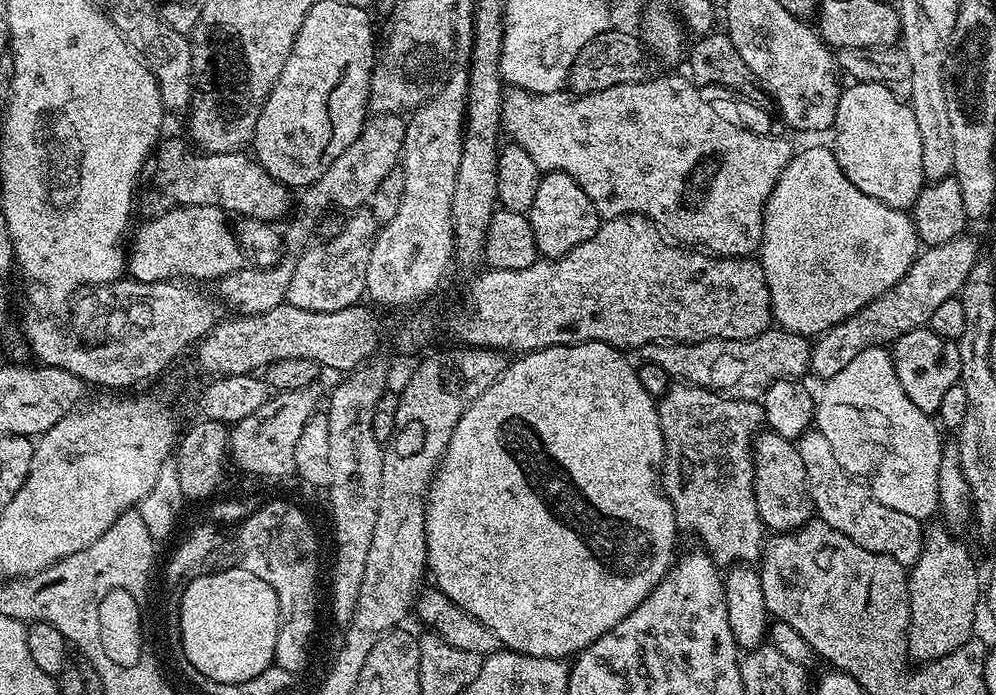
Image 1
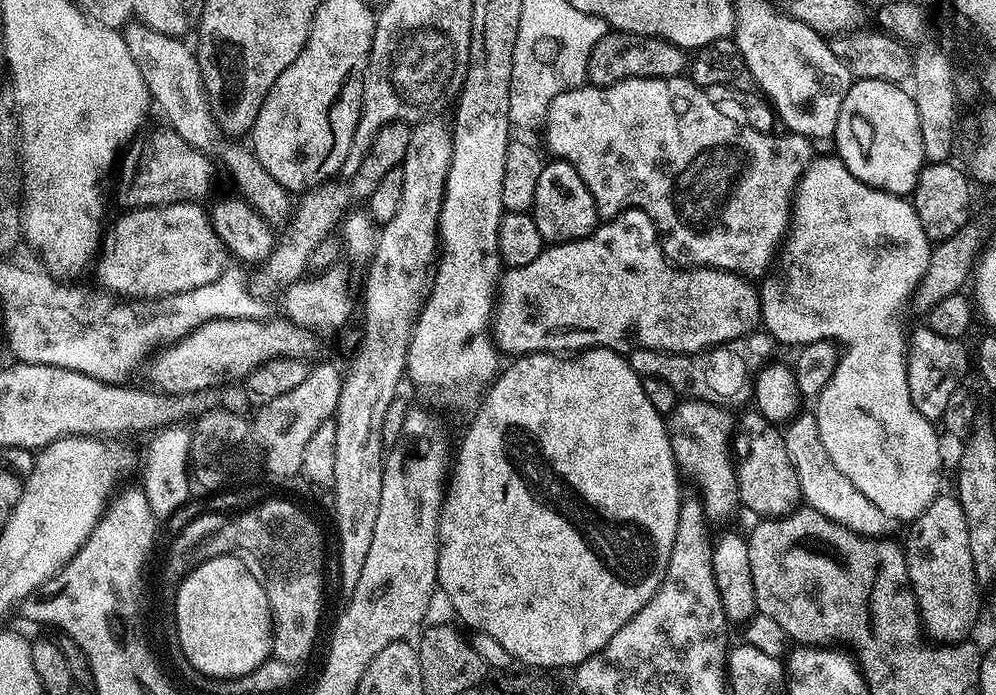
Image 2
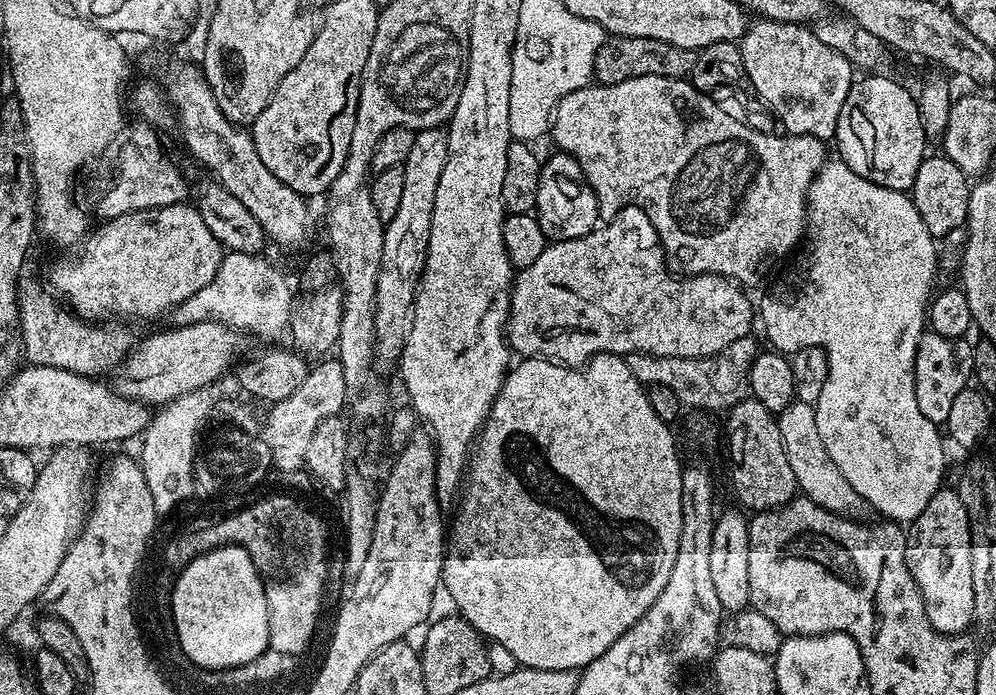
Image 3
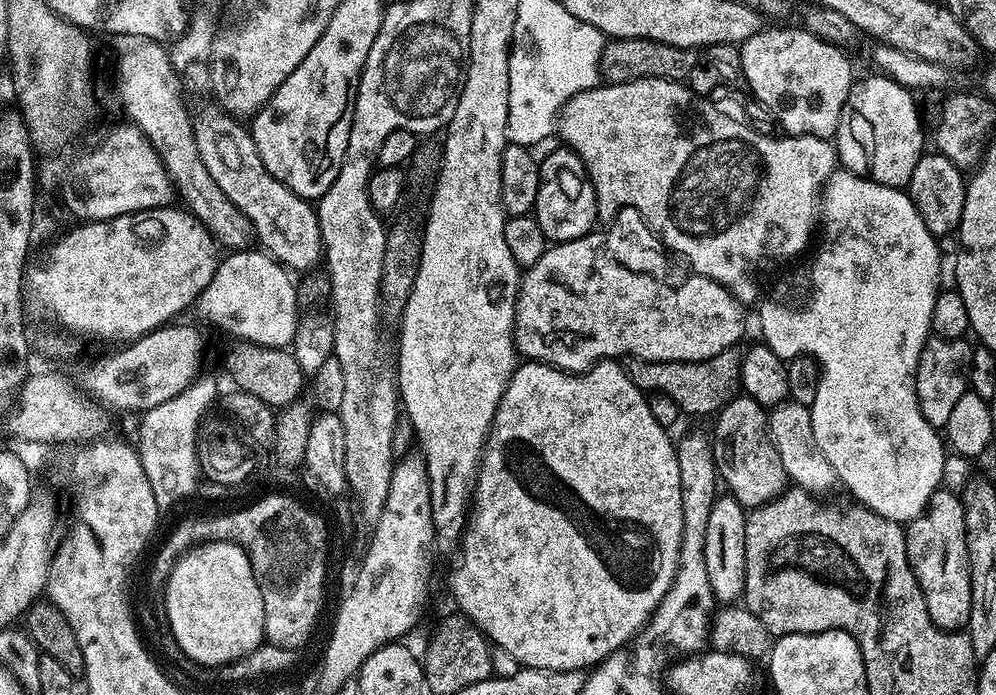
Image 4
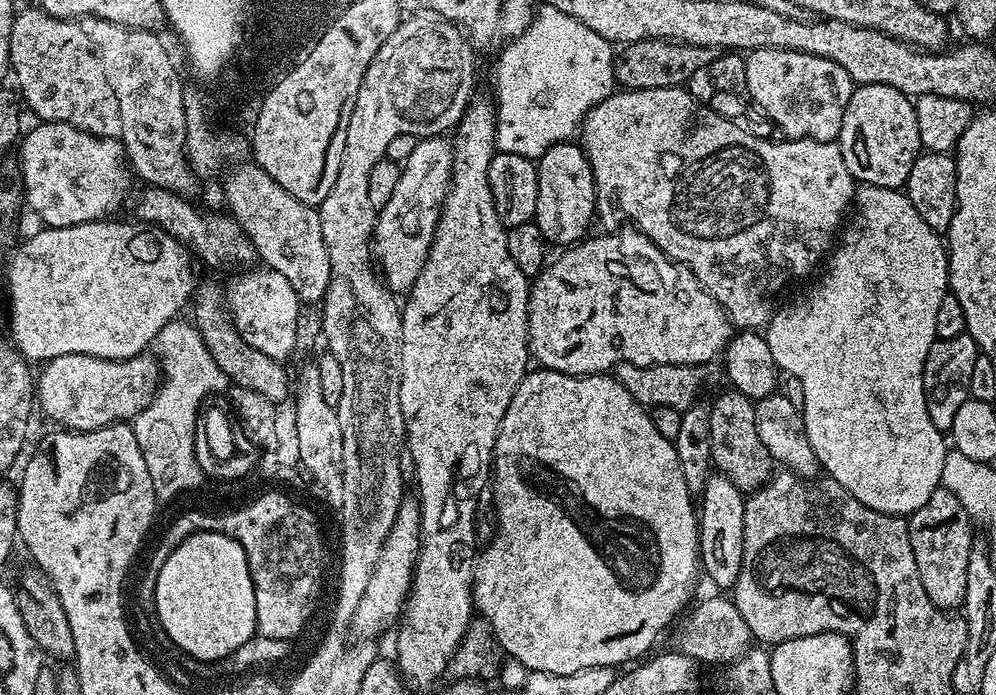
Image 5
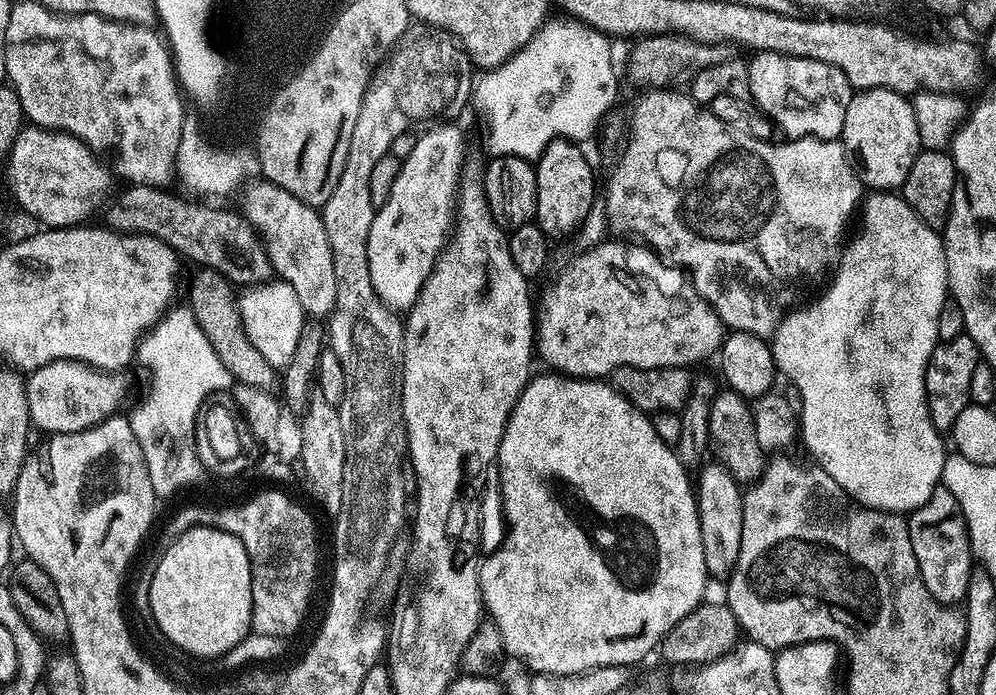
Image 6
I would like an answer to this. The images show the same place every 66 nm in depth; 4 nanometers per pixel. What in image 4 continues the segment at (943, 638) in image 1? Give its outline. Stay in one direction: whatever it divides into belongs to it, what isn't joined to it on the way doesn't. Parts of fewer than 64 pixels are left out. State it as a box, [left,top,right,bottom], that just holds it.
[904,486,970,629]

